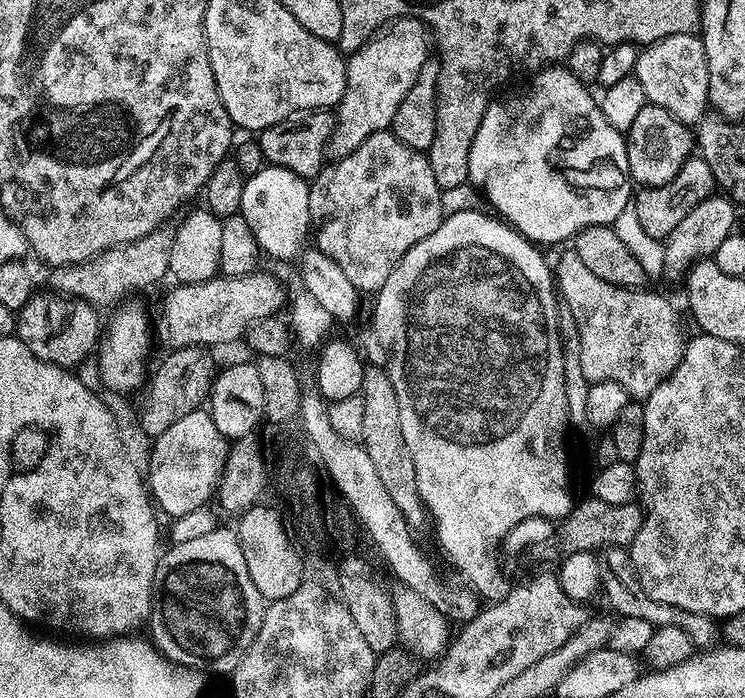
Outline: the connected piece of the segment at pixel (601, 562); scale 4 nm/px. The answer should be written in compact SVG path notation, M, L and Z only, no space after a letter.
M607 545L599 549L596 557L601 585L607 590L606 598L609 606L616 612L615 615L645 619L655 628L678 626L678 630L685 631L696 648L708 648L715 643L714 638L716 636L717 639L718 636L715 619L708 615L695 614L694 611L683 610L680 606L669 606L647 596L632 568L631 555L621 545Z

